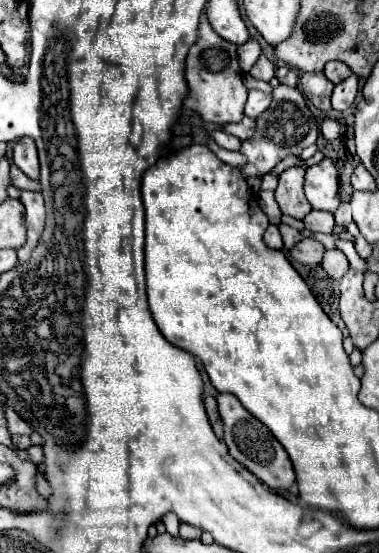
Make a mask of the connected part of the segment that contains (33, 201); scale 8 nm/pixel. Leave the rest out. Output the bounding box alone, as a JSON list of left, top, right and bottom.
[18,191,44,261]

